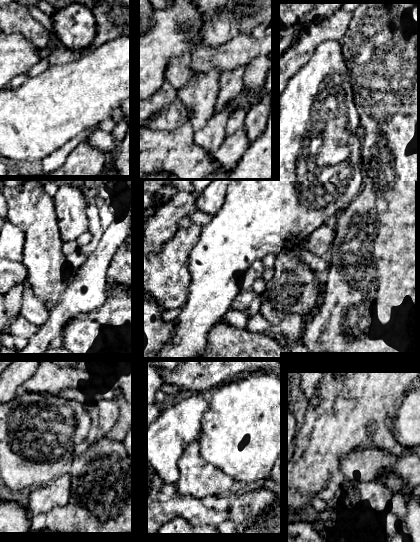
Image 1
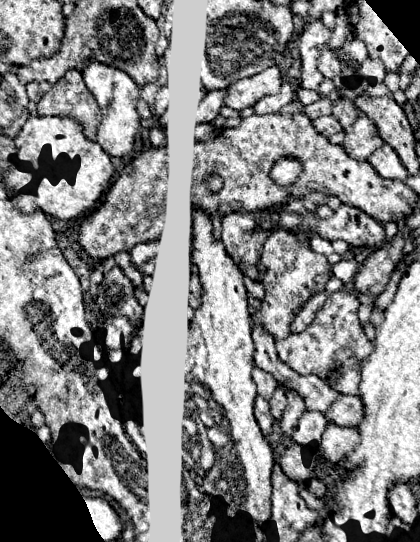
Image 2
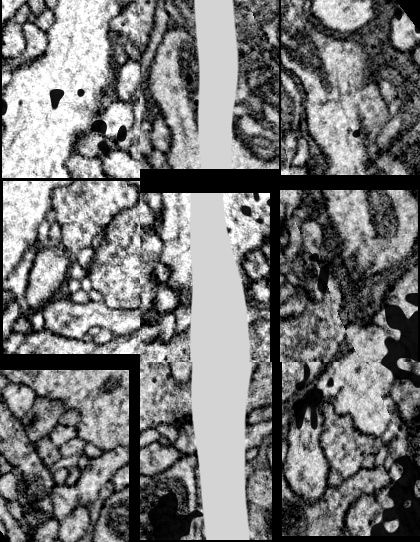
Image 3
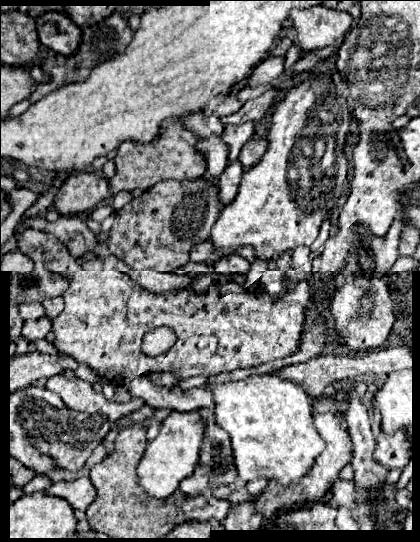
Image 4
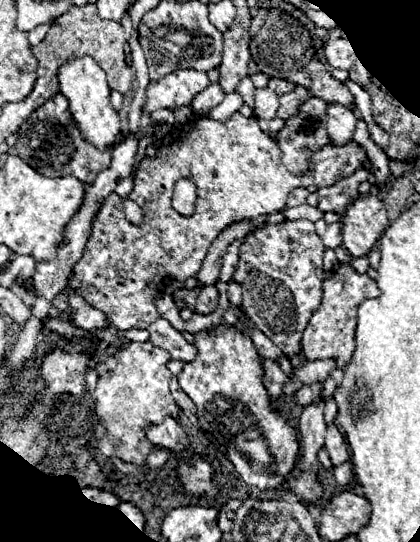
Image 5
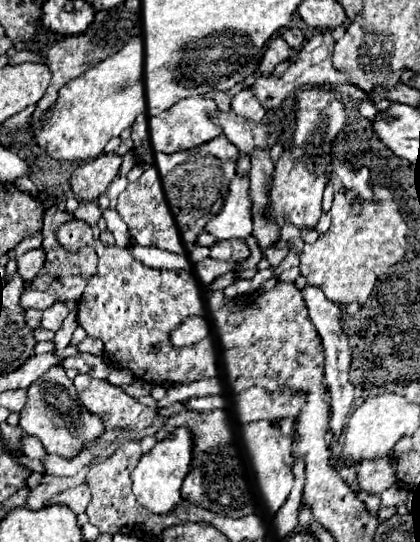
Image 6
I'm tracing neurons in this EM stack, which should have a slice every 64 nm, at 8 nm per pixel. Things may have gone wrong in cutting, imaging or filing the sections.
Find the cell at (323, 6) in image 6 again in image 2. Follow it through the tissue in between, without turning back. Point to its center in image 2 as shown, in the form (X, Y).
(289, 516)

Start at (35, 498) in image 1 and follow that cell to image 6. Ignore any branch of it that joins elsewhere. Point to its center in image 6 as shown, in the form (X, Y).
(77, 498)

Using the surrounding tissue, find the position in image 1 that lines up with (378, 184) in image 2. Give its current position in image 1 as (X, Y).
(30, 235)

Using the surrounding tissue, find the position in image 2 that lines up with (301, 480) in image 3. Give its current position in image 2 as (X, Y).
(113, 73)

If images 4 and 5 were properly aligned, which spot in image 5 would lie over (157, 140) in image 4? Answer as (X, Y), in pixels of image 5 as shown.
(353, 325)

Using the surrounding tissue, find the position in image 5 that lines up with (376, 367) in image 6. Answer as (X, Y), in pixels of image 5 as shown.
(29, 363)

